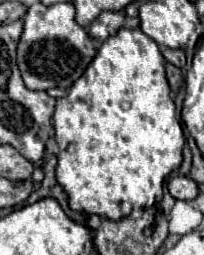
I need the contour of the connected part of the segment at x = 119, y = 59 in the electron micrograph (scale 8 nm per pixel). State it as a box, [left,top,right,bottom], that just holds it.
[53,27,185,221]

